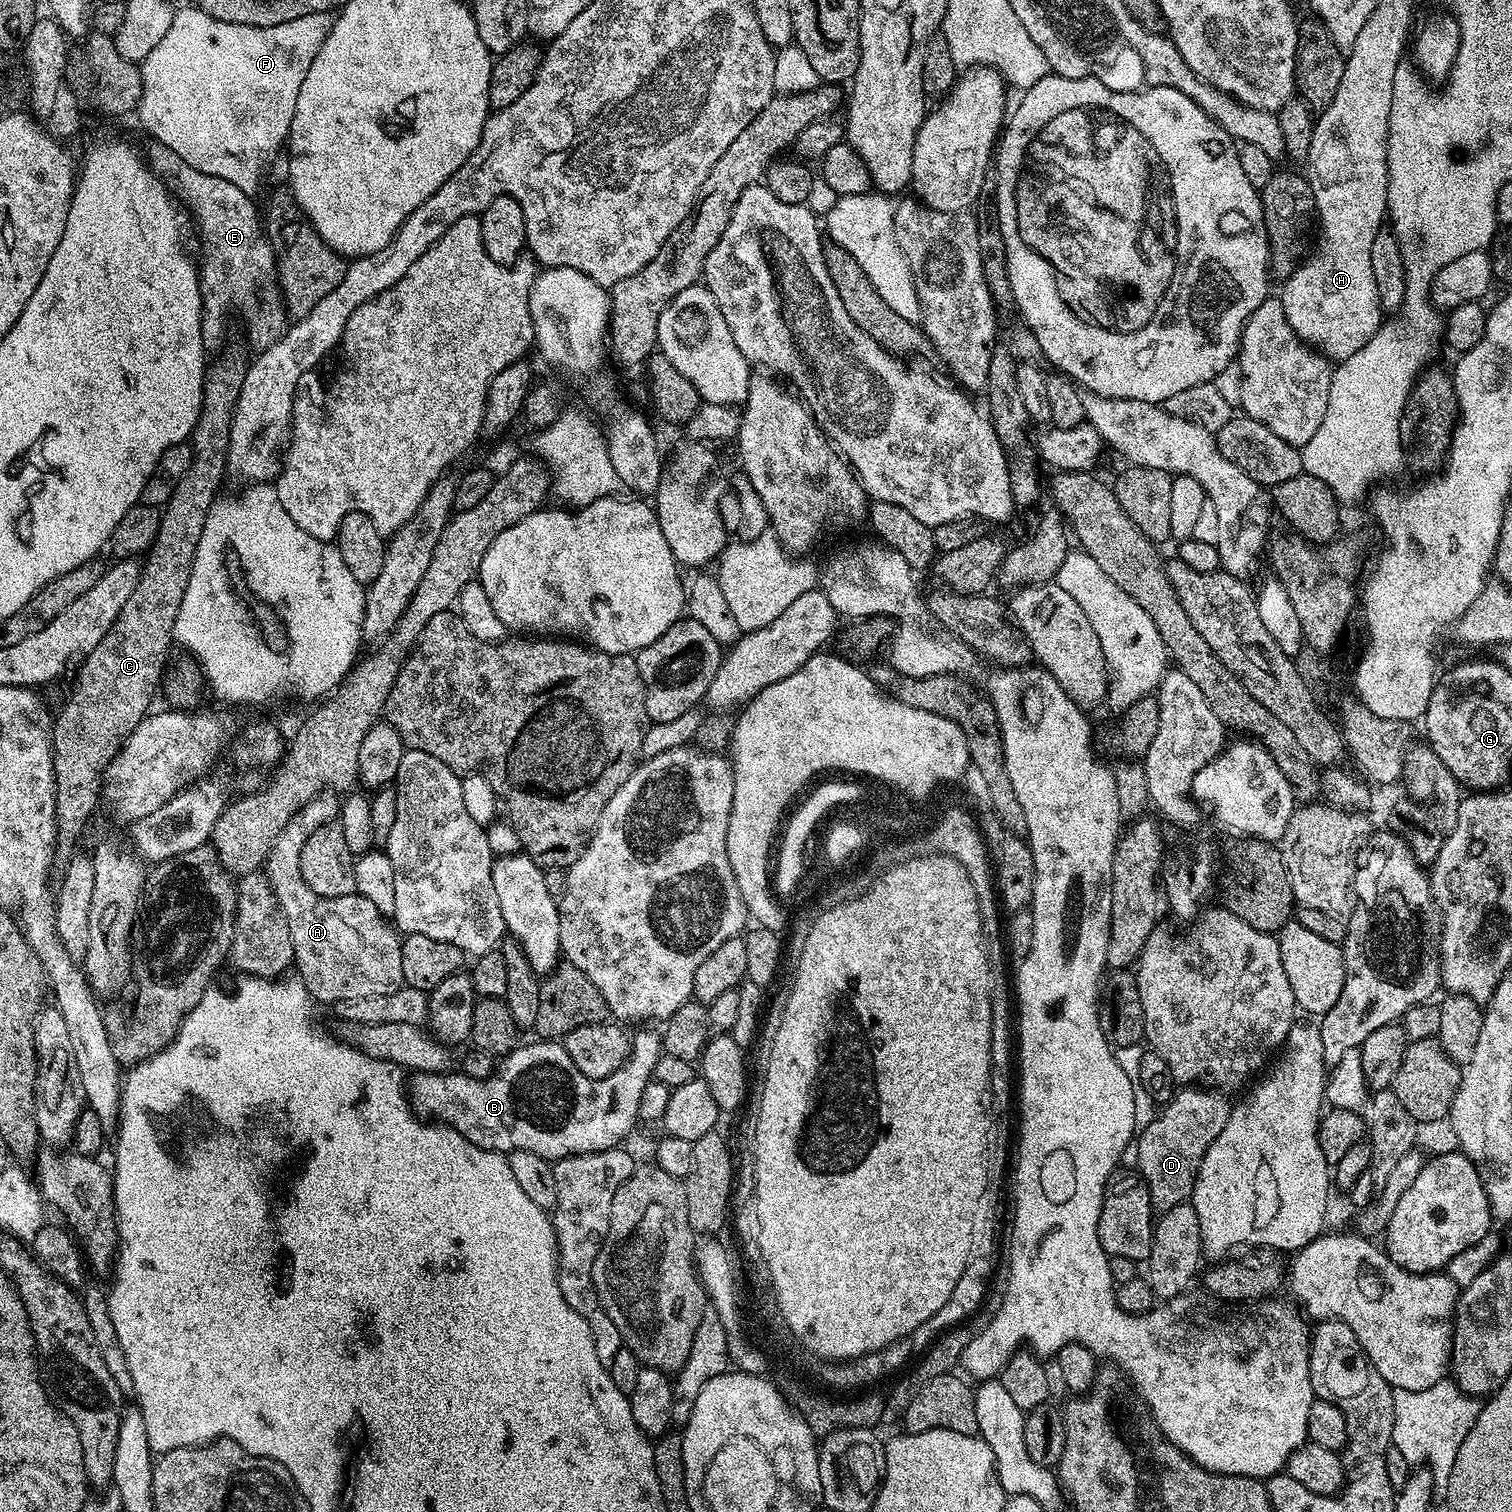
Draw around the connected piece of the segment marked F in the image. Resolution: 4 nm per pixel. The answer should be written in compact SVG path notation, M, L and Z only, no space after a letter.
M195 6L178 8L165 37L141 61L143 88L136 118L146 131L160 134L159 143L175 150L187 165L234 182L244 193L253 195L266 154L274 157L288 139L302 81L329 36L333 19L329 12L311 12L278 26L256 27L222 22Z

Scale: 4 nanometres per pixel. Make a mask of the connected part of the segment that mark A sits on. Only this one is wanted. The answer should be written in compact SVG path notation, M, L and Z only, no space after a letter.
M321 794L299 808L282 834L278 834L262 867L263 875L267 876L274 898L290 926L294 968L300 971L297 972L298 978L313 1001L328 1006L335 1006L346 998L394 994L405 987L400 945L402 936L386 919L385 913L359 894L338 898L314 894L302 878L300 851L302 846L306 846L306 838L314 834L318 826L333 823L339 814L340 800L332 794Z

